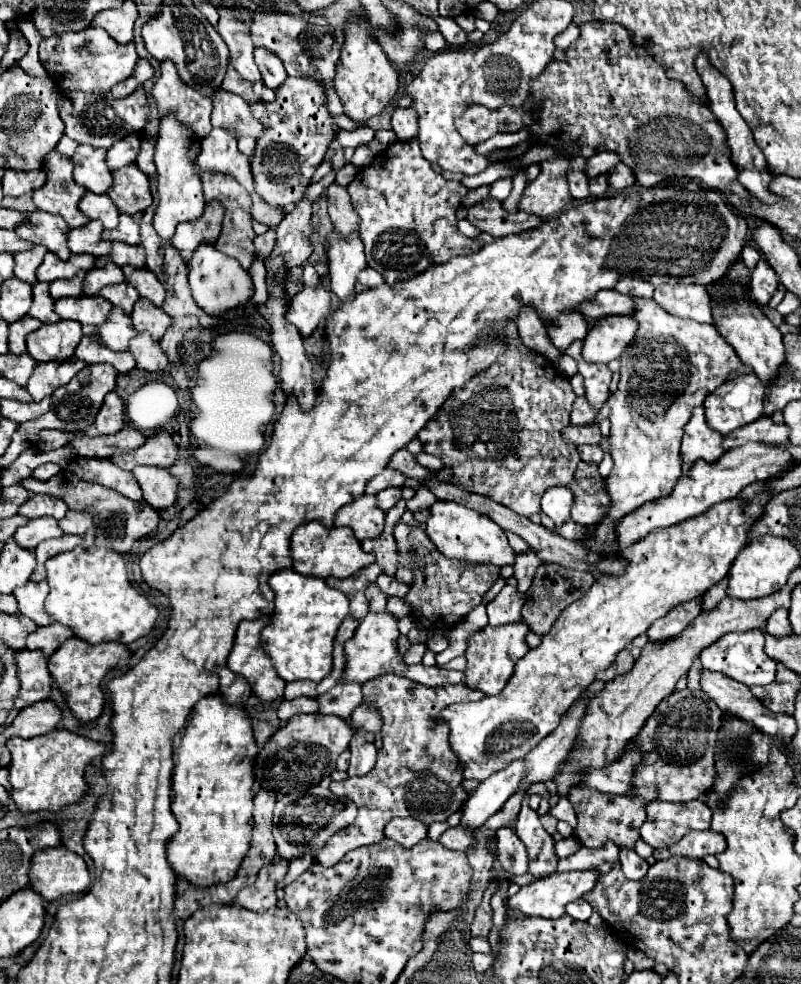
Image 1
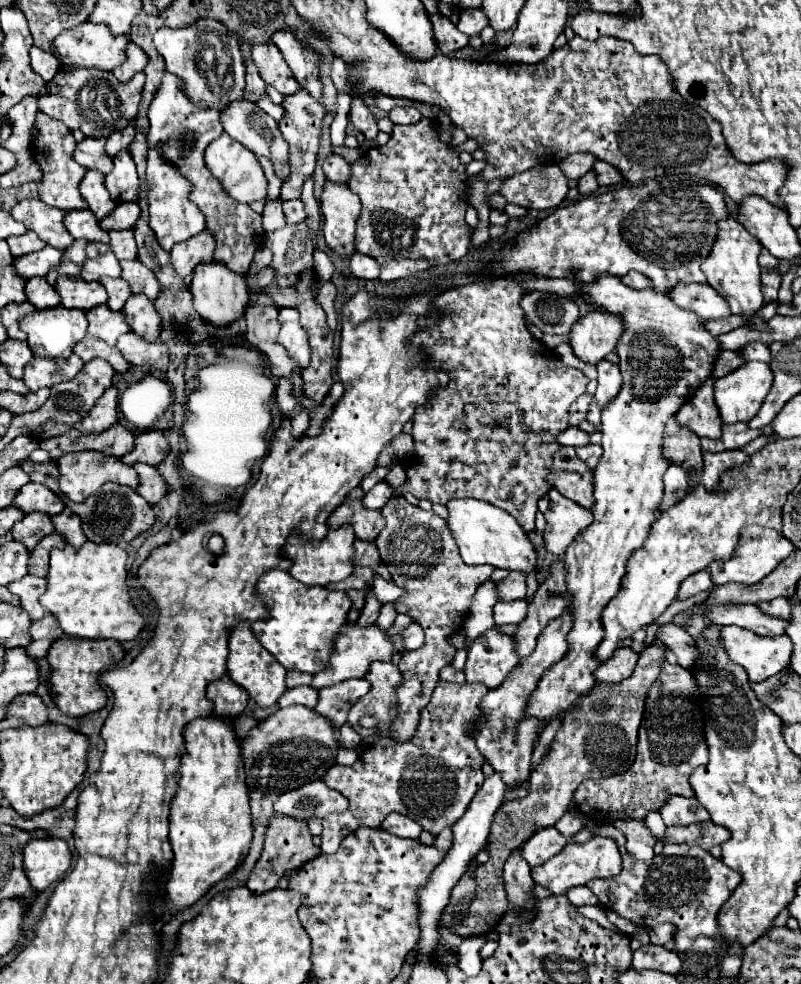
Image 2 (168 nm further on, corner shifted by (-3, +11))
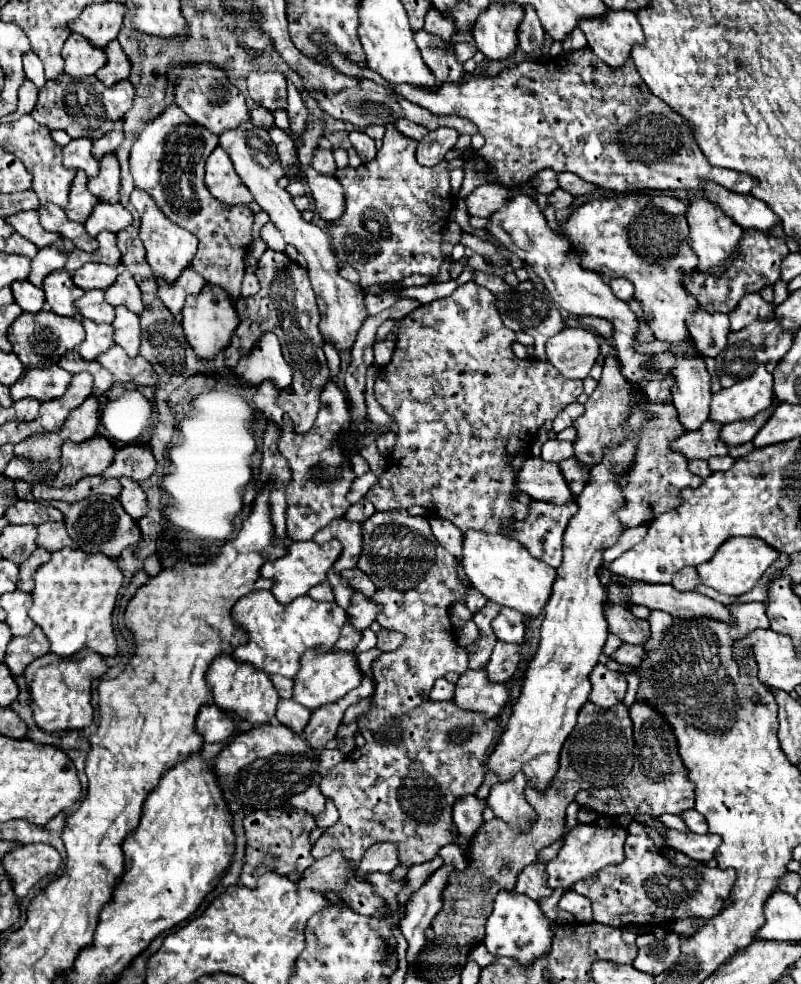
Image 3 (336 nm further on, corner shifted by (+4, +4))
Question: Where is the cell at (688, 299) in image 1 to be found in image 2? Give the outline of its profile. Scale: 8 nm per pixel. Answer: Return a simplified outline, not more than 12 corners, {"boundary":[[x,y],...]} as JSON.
{"boundary":[[677,284],[669,298],[701,320],[729,318],[709,284]]}

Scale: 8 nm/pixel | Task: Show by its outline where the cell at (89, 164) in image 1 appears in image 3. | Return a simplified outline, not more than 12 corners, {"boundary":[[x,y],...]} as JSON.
{"boundary":[[72,139],[64,149],[64,165],[98,175],[90,139]]}

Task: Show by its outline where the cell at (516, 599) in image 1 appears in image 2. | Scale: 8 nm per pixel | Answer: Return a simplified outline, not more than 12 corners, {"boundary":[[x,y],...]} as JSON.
{"boundary":[[497,602],[497,624],[519,624],[527,602]]}

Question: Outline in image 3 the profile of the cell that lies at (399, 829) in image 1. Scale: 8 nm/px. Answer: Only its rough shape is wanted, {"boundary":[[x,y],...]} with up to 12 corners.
{"boundary":[[376,843],[358,863],[356,879],[366,871],[390,873],[398,865],[394,843]]}

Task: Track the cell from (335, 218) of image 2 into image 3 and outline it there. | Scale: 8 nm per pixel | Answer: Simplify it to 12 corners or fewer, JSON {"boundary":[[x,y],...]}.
{"boundary":[[308,167],[316,213],[328,223],[342,217],[342,185]]}

